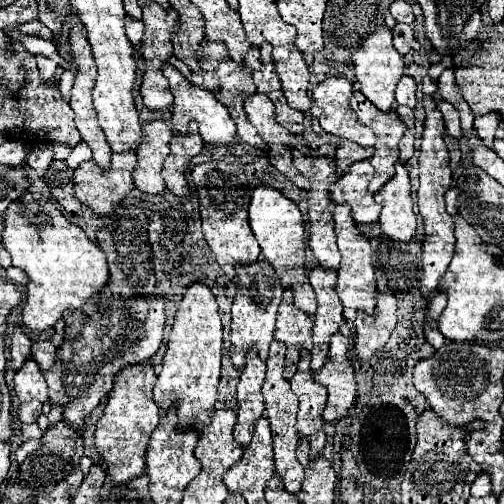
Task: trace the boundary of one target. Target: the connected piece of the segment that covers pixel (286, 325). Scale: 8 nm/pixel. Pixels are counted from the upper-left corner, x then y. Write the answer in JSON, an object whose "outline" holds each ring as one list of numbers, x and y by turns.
{"outline":[[284,291,284,299,278,307,278,321,276,321,276,339,282,341,286,347,294,347,296,351,312,351,312,317,298,311,292,303,292,293]]}

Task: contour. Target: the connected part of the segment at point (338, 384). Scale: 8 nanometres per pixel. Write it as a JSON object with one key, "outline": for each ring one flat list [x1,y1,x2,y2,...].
{"outline":[[342,333,332,335,326,365,316,373,316,383,322,383,328,389,328,403,322,413,324,423,338,423,356,403,358,383,348,357,348,343,350,341]]}

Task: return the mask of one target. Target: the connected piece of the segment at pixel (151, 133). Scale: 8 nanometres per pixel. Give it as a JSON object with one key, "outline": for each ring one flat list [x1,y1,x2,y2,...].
{"outline":[[150,121,150,123,144,123,142,125,144,129,144,137,142,137,142,143,138,145,136,149,136,155,138,155,138,165,134,169,134,185,142,191,142,193,148,193,148,195,160,195,166,191,166,183,160,175,162,171,162,165,164,165,164,159,168,157,170,153,170,139,172,139,172,129,164,123,164,121]]}

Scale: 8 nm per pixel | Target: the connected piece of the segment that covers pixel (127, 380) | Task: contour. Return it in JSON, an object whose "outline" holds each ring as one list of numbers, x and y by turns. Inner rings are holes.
{"outline":[[142,365,126,367,118,373,114,389,108,395,108,405,104,415,96,425,96,449,106,465,108,477,114,483,126,483,144,473,144,449,152,431,160,421,160,411,152,401,152,387,156,383,156,373,144,369]]}

